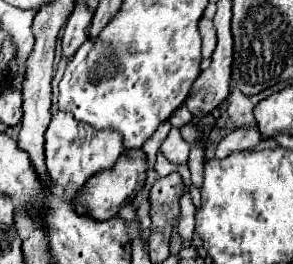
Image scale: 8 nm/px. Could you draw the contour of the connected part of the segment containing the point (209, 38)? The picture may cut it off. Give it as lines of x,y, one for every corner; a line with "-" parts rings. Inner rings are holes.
203,18
199,22
199,32
201,32
201,38
203,38
203,58
211,58
211,54
215,50
215,44
217,44
213,22
207,20
207,18

